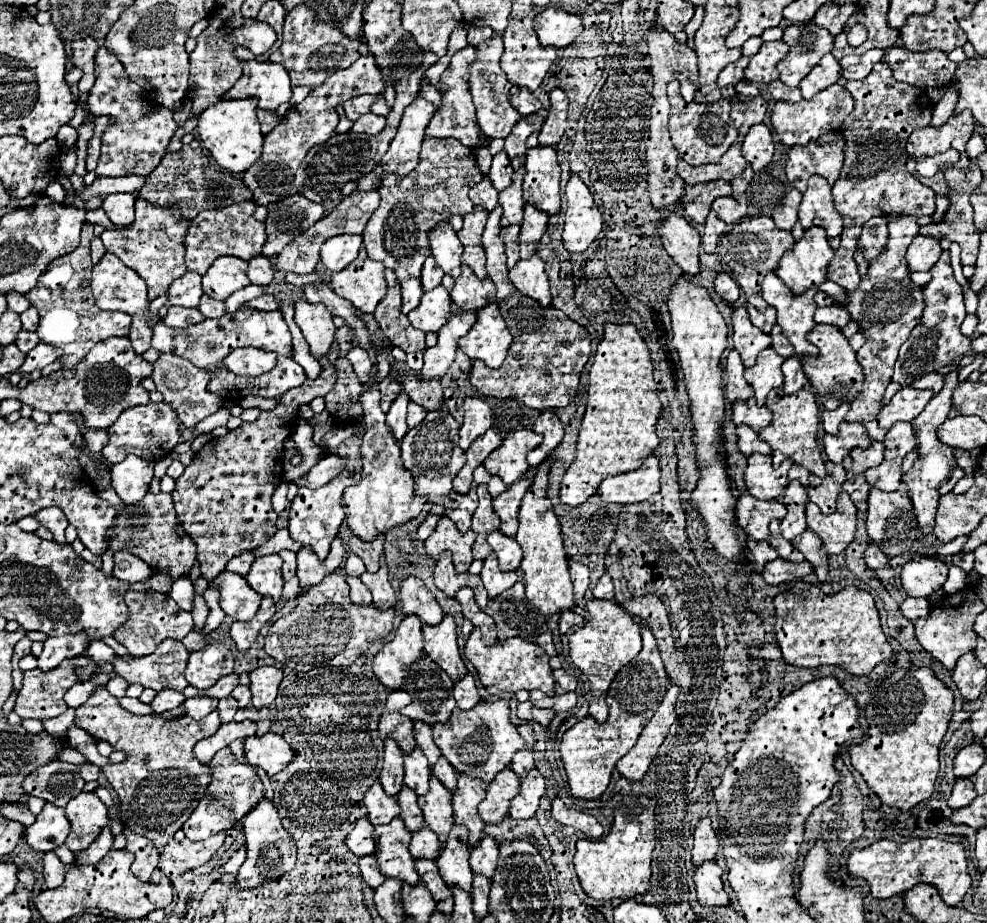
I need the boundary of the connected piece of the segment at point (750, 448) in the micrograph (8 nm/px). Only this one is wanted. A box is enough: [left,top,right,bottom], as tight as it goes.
[737,425,771,457]

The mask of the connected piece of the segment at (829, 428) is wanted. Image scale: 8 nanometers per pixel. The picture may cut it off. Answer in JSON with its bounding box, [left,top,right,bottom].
[821,403,849,433]

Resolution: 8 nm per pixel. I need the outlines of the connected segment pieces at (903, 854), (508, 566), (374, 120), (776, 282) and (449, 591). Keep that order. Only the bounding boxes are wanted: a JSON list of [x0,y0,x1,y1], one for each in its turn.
[[847,839,971,905],[487,531,523,571],[351,113,385,135],[763,273,817,355],[435,551,489,609]]

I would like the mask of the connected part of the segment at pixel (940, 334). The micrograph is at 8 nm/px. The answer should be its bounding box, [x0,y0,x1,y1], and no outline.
[893,251,971,387]

